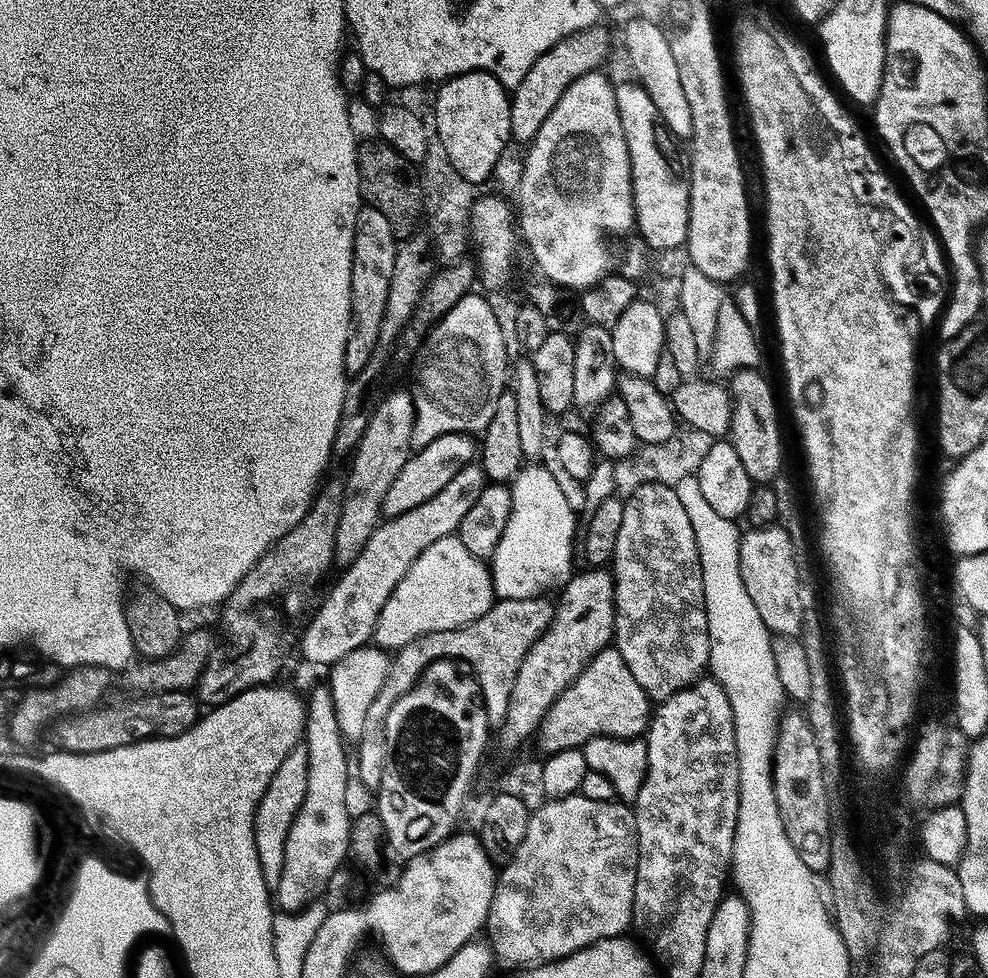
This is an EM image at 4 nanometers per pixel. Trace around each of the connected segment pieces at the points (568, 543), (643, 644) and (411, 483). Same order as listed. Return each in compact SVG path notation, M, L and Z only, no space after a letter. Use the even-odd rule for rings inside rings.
M529 463L521 469L513 477L510 484L509 492L511 494L511 512L510 518L507 519L506 526L503 528L503 536L499 539L498 546L495 547L495 552L490 557L490 571L492 574L492 588L493 593L502 600L517 600L518 598L530 598L538 595L543 595L554 582L563 581L569 575L570 569L568 567L572 564L572 531L576 528L576 521L578 516L572 509L569 508L565 495L558 489L558 485L554 478L548 473L547 469L539 463Z
M671 484L642 485L632 497L624 500L622 527L618 529L618 542L610 571L616 582L616 634L614 646L622 654L622 662L630 666L638 686L646 690L649 701L659 702L674 693L689 688L701 679L708 668L712 639L708 633L708 615L704 609L702 566L694 538L694 526L686 518L682 498L678 498Z
M449 430L423 445L419 449L421 452L413 451L409 455L406 466L398 470L398 478L394 478L394 482L390 482L390 490L386 490L382 509L385 517L391 518L406 510L414 510L414 506L422 506L422 502L434 498L434 494L438 494L442 486L446 486L446 482L454 478L456 471L477 455L477 445L472 445L471 438L460 432L463 431Z

